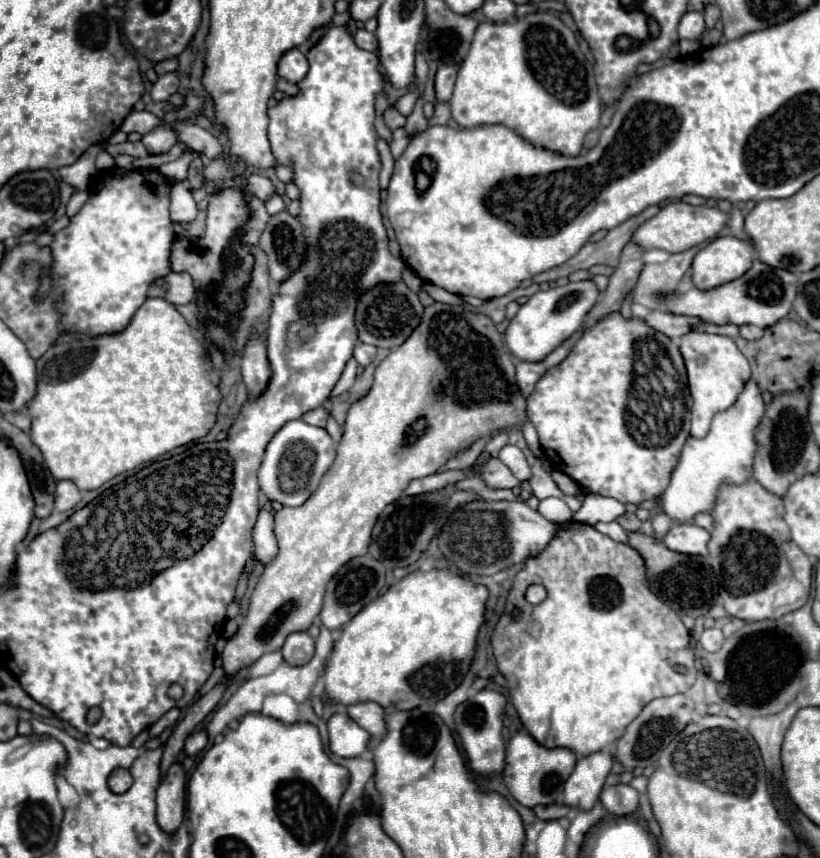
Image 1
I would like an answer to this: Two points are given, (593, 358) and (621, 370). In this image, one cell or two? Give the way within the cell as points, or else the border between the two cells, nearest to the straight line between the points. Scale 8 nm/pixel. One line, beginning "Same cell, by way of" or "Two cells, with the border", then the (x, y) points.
Same cell, by way of (608, 360)

